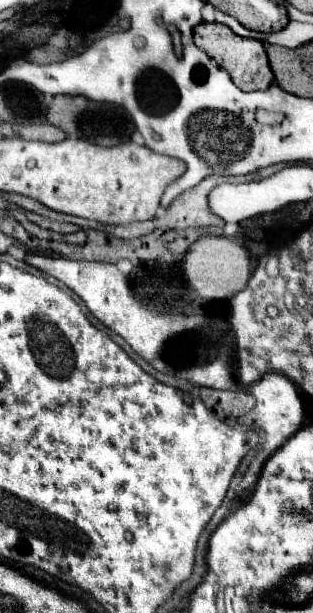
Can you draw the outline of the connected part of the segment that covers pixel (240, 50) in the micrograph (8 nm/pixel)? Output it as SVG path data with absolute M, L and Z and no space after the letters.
M200 23L194 27L194 43L198 49L210 55L242 91L262 91L272 85L272 69L268 65L268 57L260 41L238 37L232 29L220 23Z

